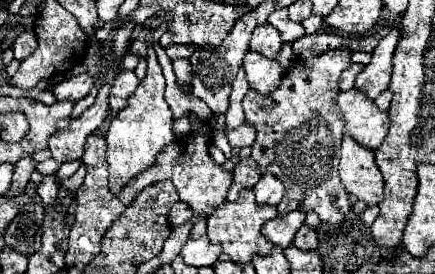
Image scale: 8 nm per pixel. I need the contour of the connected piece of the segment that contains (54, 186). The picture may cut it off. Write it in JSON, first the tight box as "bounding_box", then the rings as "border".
{"bounding_box":[38,175,58,207],"border":[[[48,175],[48,177],[44,177],[44,181],[38,185],[38,195],[42,197],[42,203],[44,203],[44,207],[48,207],[50,203],[54,203],[54,199],[56,199],[56,195],[58,195],[58,181],[56,181],[56,177],[54,175]]]}

